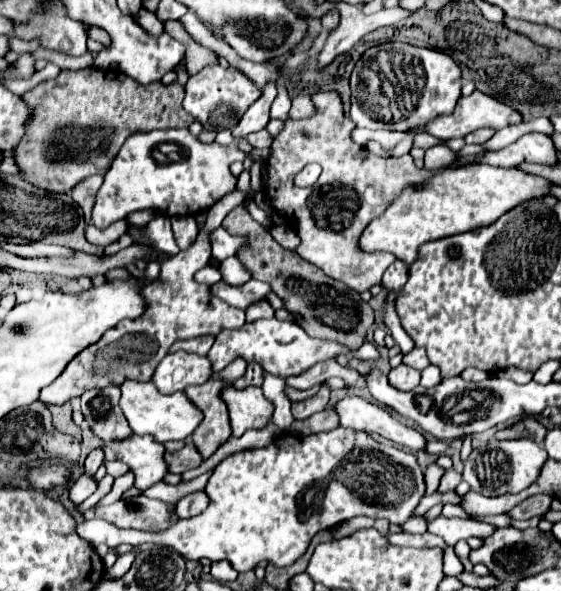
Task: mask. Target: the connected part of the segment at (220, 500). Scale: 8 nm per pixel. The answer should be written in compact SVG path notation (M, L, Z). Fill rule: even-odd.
M336 427L332 431L324 431L324 433L316 433L316 435L310 435L310 437L298 437L298 435L282 435L278 441L270 443L268 447L262 447L262 449L248 449L248 451L240 451L240 453L234 453L230 457L226 457L224 461L218 463L218 467L214 469L212 477L208 479L206 487L204 487L204 493L210 497L210 505L206 507L204 513L196 515L196 517L190 517L186 521L178 521L174 523L174 527L166 529L166 531L134 531L134 529L118 529L116 525L104 521L104 519L92 519L92 521L78 521L78 535L82 535L82 539L88 539L88 543L92 547L104 543L108 547L118 547L122 543L128 543L128 545L142 545L142 543L154 543L154 545L164 545L164 547L172 547L174 551L178 551L184 559L192 559L192 561L200 561L200 559L210 559L210 561L228 561L238 573L244 573L244 571L252 571L256 565L268 561L268 563L274 563L278 567L286 567L290 563L294 563L298 557L302 557L302 553L308 549L310 545L310 539L322 531L322 529L332 529L356 515L366 515L366 517L372 517L372 519L388 519L390 523L394 525L402 525L416 509L416 505L420 503L420 499L424 497L424 475L420 471L420 465L416 461L416 457L412 453L404 453L402 449L396 449L392 443L388 441L380 441L368 433L362 433L362 431L354 431L354 429L344 429L344 427Z

